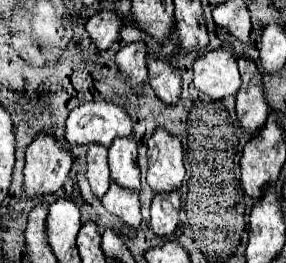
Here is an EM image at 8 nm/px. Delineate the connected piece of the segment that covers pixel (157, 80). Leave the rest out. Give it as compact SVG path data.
M148 56L148 76L150 86L154 88L156 96L166 104L176 104L182 90L182 76L176 66L172 66L170 60L164 60L160 56Z

